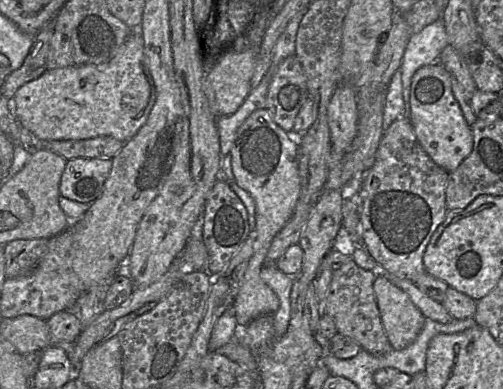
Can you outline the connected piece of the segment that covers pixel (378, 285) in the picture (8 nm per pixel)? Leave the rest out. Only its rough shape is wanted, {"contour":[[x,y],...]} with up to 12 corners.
{"contour":[[373,283],[394,350],[410,345],[426,317],[403,290]]}

